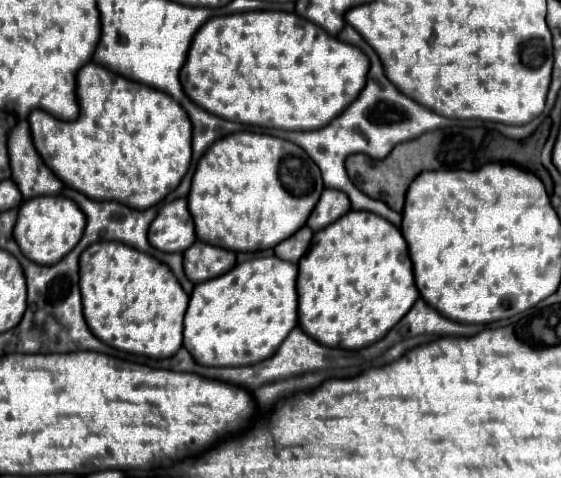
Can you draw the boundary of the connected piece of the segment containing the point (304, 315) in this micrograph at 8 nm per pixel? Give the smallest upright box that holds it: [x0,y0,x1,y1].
[298,210,420,350]

